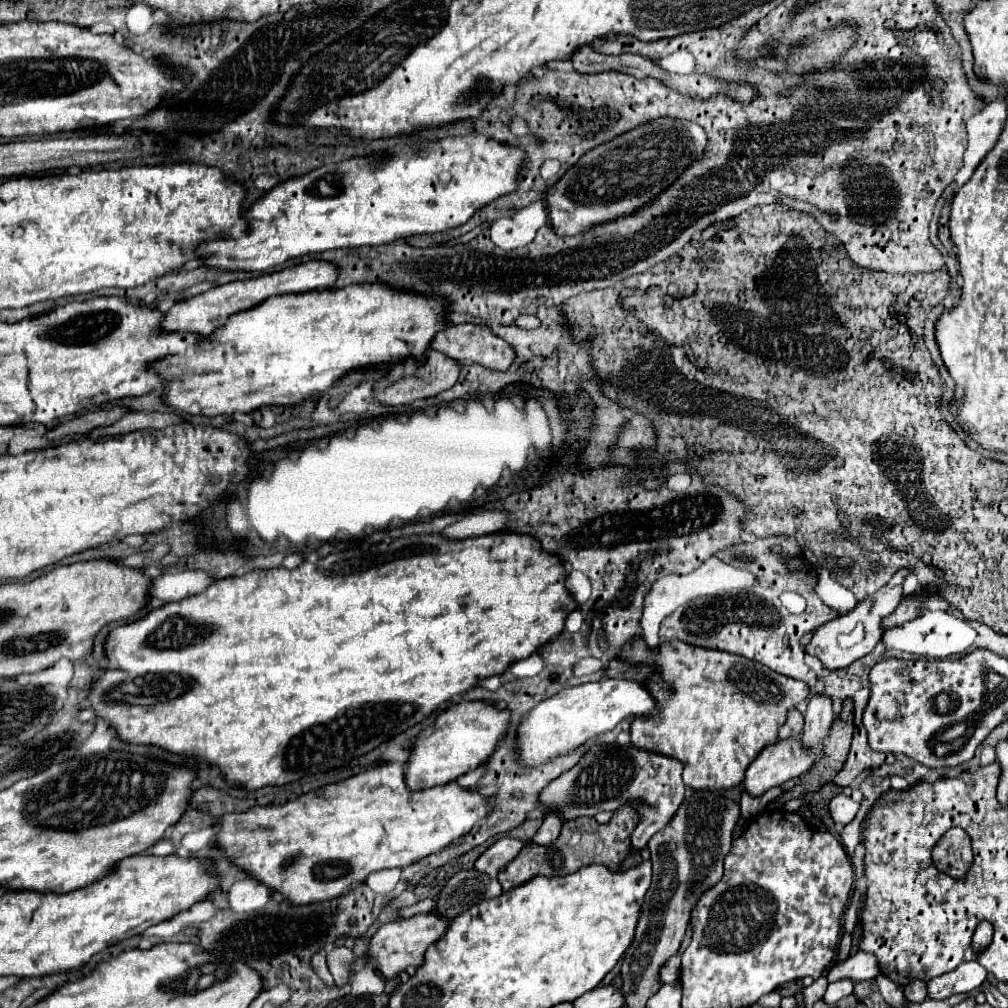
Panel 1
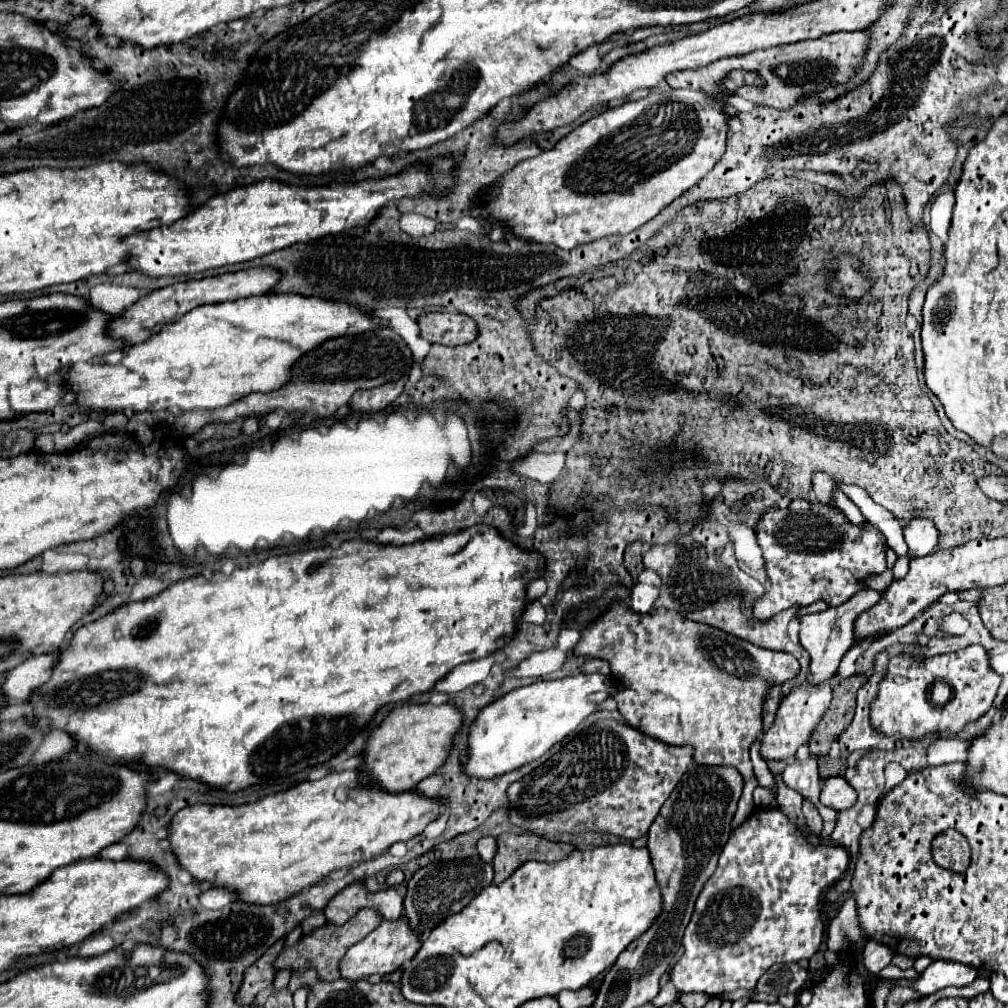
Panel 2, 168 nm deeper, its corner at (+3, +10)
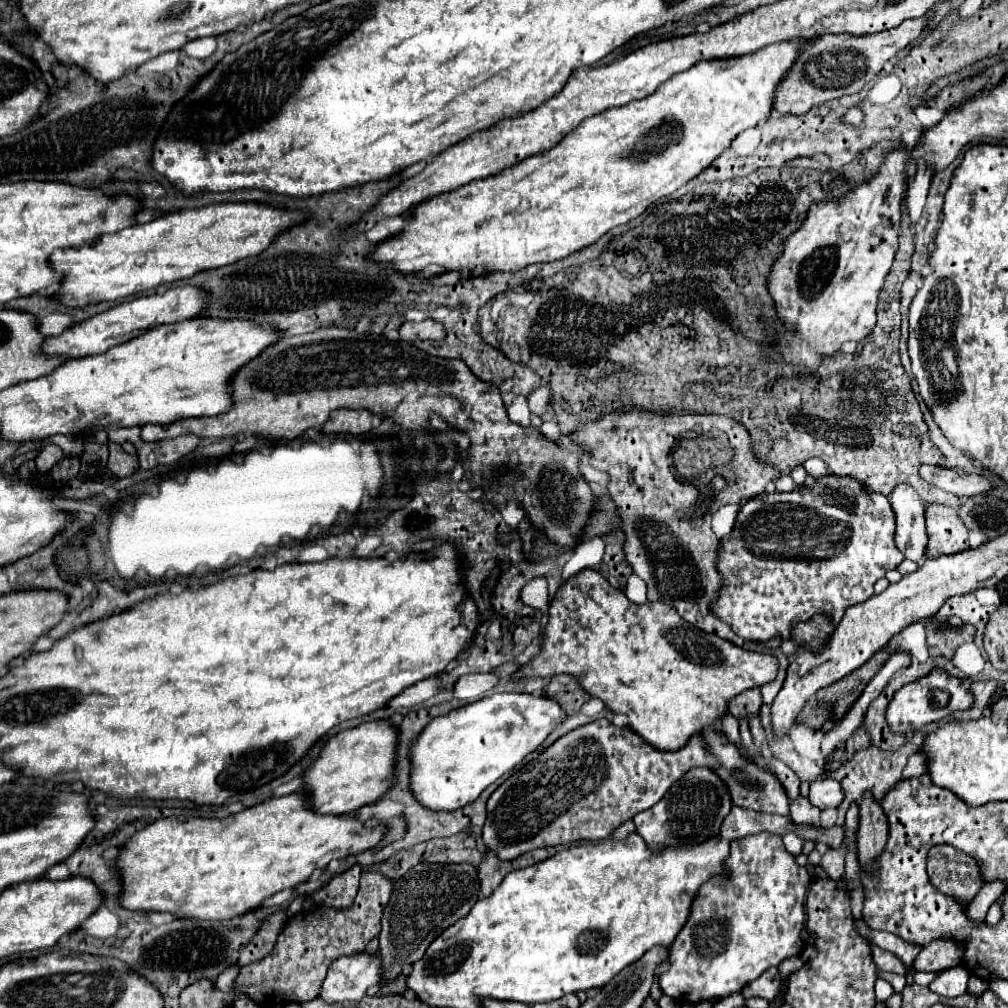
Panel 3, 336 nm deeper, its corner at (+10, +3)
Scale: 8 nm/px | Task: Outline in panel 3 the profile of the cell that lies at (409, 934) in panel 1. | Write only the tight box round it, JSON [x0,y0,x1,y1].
[319,953,381,1003]

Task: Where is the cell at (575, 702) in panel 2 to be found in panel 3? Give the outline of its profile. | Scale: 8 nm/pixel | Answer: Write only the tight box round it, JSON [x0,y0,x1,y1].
[409,693,567,813]

